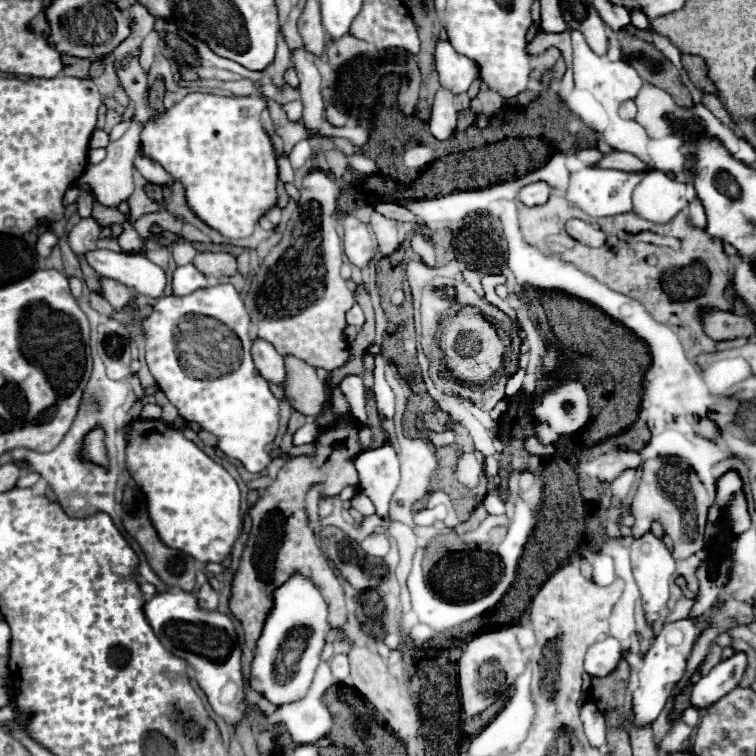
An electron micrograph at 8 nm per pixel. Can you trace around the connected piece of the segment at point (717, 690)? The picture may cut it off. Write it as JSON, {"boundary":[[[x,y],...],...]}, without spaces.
{"boundary":[[[736,652],[732,658],[720,662],[708,674],[700,676],[700,680],[692,686],[690,704],[698,710],[710,708],[724,694],[728,694],[728,690],[740,684],[744,670],[746,670],[746,654]]]}

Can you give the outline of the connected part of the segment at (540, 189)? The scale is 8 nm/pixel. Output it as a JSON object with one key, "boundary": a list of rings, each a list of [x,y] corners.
{"boundary":[[[534,182],[534,184],[528,184],[520,190],[518,198],[520,202],[524,202],[526,206],[538,206],[538,204],[544,204],[550,196],[550,186],[546,182]]]}

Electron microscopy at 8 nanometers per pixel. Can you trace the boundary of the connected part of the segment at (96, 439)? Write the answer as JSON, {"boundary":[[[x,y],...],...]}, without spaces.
{"boundary":[[[92,430],[92,434],[88,434],[88,438],[84,440],[84,458],[88,458],[90,462],[108,462],[102,454],[106,454],[104,450],[104,434],[100,434],[100,430]]]}

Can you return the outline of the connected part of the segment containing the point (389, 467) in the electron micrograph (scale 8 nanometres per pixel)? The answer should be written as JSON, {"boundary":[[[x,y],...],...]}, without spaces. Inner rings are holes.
{"boundary":[[[390,442],[384,446],[366,451],[356,458],[356,470],[360,480],[360,492],[366,494],[374,506],[376,514],[384,520],[388,520],[388,502],[398,486],[400,470],[396,452]],[[374,476],[374,478],[372,478]]]}

